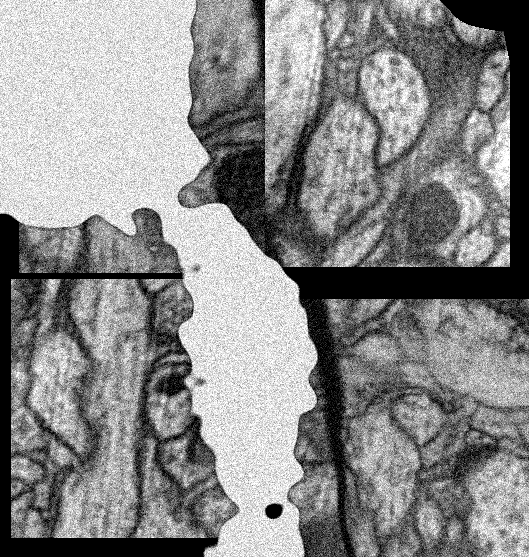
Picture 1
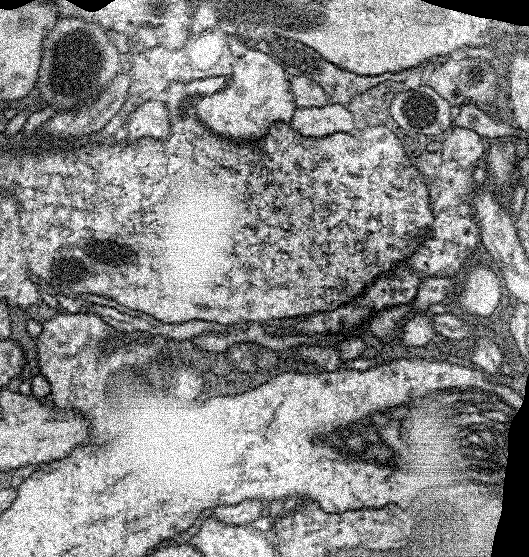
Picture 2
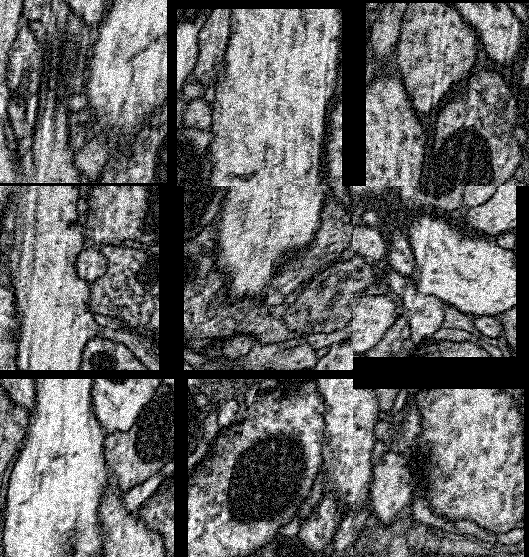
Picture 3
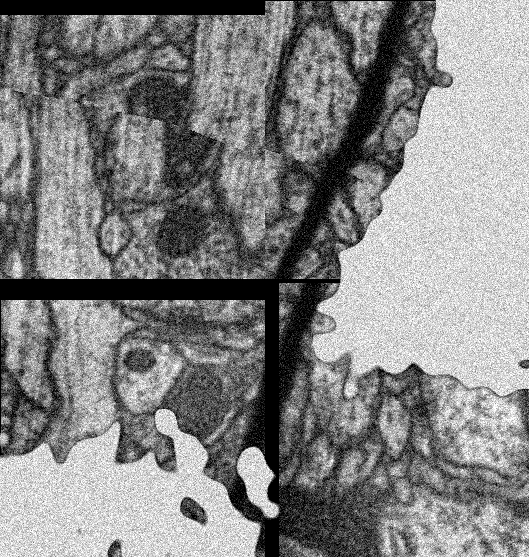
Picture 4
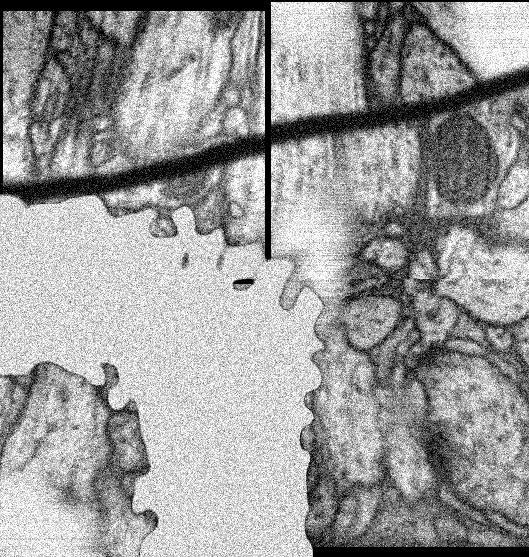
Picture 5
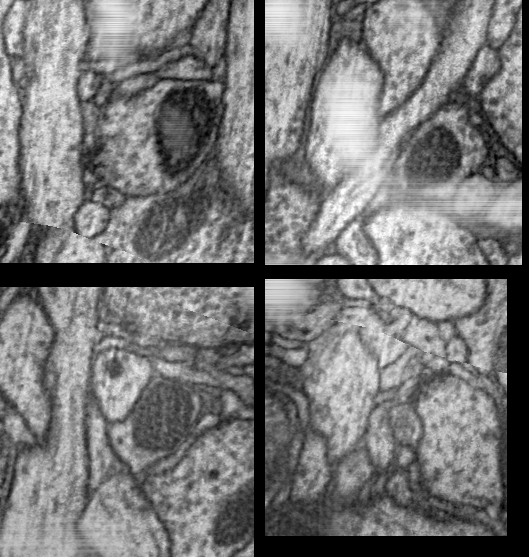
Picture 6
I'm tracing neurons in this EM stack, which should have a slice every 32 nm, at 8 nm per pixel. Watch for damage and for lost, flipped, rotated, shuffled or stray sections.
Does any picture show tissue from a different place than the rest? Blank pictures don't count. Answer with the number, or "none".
2

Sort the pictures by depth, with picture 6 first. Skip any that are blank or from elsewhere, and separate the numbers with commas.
6, 1, 4, 3, 5

